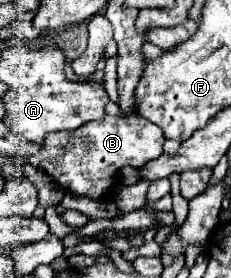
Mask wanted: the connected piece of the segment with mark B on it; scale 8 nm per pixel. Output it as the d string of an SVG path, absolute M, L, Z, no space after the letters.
M105 116L101 122L87 122L77 130L47 134L41 150L25 158L27 164L47 172L65 192L101 200L109 190L109 176L117 176L121 166L139 168L145 162L155 160L163 152L163 142L163 130L143 116Z

